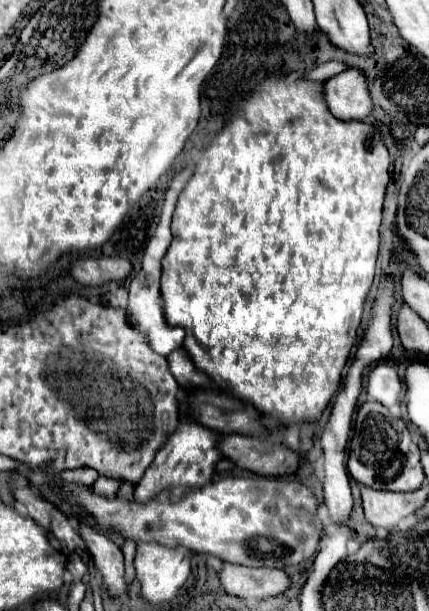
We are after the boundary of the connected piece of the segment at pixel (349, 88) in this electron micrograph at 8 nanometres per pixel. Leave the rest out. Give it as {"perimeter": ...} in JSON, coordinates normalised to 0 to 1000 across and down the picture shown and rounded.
{"perimeter":[[[809,113],[758,133],[758,169],[795,198],[851,198],[869,178],[855,133],[832,113]]]}

